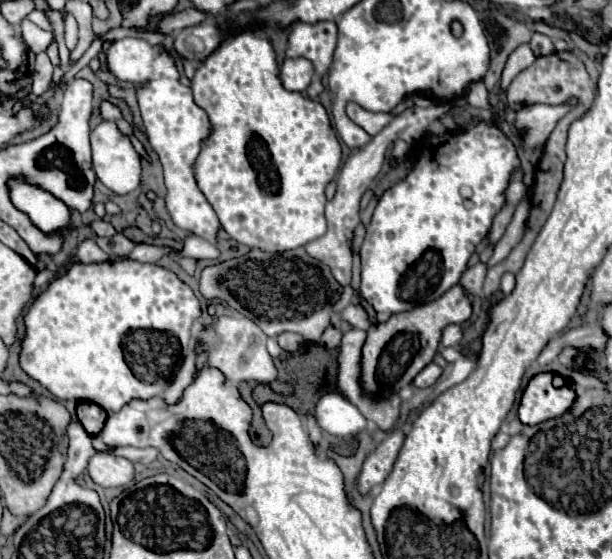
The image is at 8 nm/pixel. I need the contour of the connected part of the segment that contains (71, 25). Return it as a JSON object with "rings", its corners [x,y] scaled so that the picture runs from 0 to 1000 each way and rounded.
{"rings":[[[109,29],[109,36],[106,36],[106,72],[109,72],[109,86],[119,89],[126,79],[126,43],[123,43],[119,29]]]}

